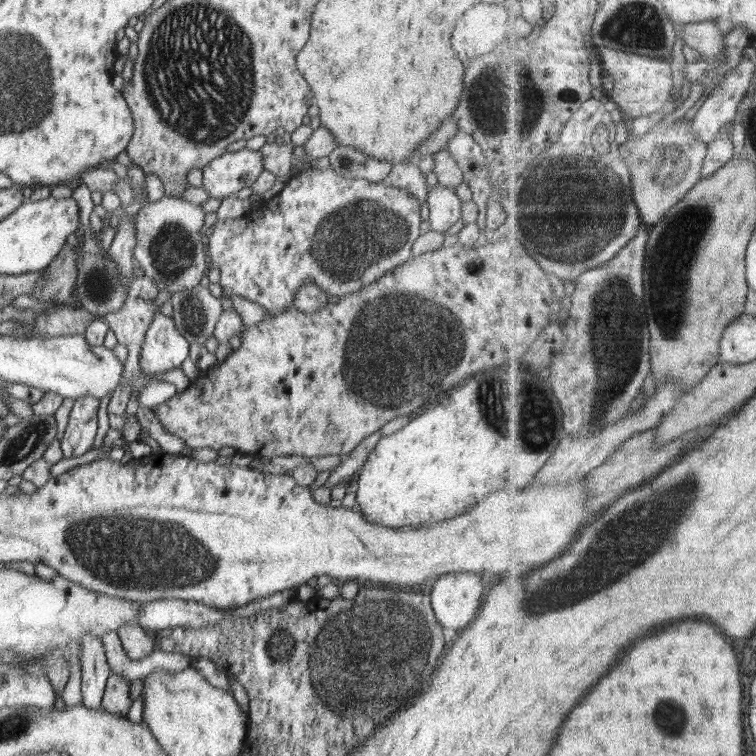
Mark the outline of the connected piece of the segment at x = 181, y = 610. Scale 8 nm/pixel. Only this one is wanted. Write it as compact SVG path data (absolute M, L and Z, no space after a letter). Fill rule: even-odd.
M180 599L145 601L141 602L140 615L136 622L144 630L162 631L178 626L200 630L223 620L224 616L218 609L220 608L204 603Z

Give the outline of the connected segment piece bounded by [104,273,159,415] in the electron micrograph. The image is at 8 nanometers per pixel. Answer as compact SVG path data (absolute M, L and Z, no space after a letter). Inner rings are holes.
M138 273L135 276L131 285L129 286L127 298L125 303L119 308L118 312L109 312L105 315L105 320L109 324L110 330L116 335L118 343L124 344L128 348L128 358L124 362L123 379L120 384L115 388L113 392L109 405L107 407L107 412L112 414L122 415L126 410L126 404L130 402L131 395L131 384L133 380L142 375L139 358L141 355L141 348L145 339L145 334L153 321L154 309L154 299L158 296L158 287L154 281L150 281L148 276Z

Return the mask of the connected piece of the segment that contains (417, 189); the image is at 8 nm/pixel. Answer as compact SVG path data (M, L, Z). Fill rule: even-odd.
M396 162L392 164L389 176L392 186L407 190L416 195L420 202L426 202L428 192L426 190L426 177L416 165L408 162Z

